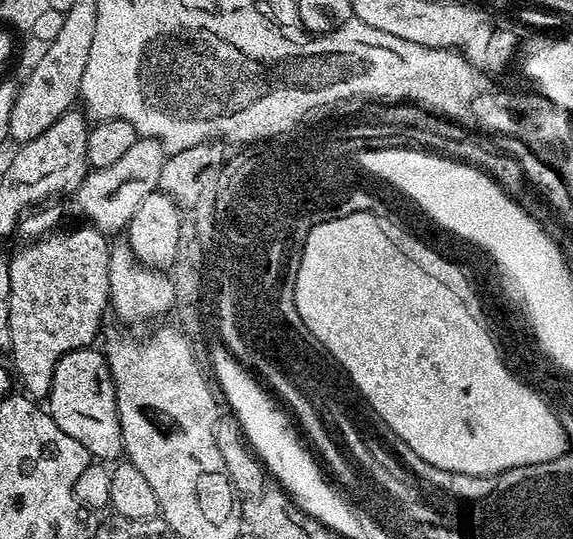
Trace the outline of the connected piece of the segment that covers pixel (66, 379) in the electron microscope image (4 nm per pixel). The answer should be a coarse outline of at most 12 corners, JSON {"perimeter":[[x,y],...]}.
{"perimeter":[[104,354],[57,362],[47,410],[94,460],[125,446]]}

